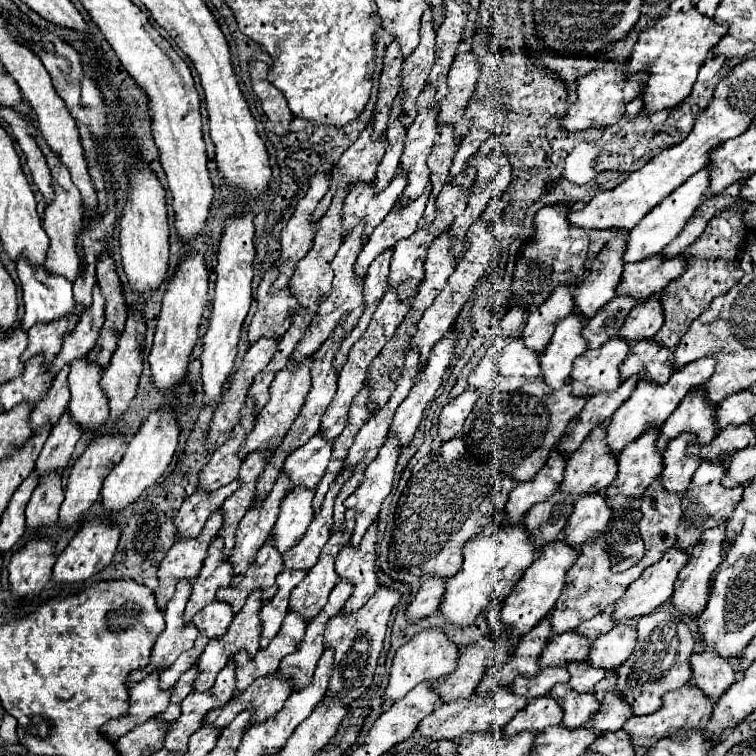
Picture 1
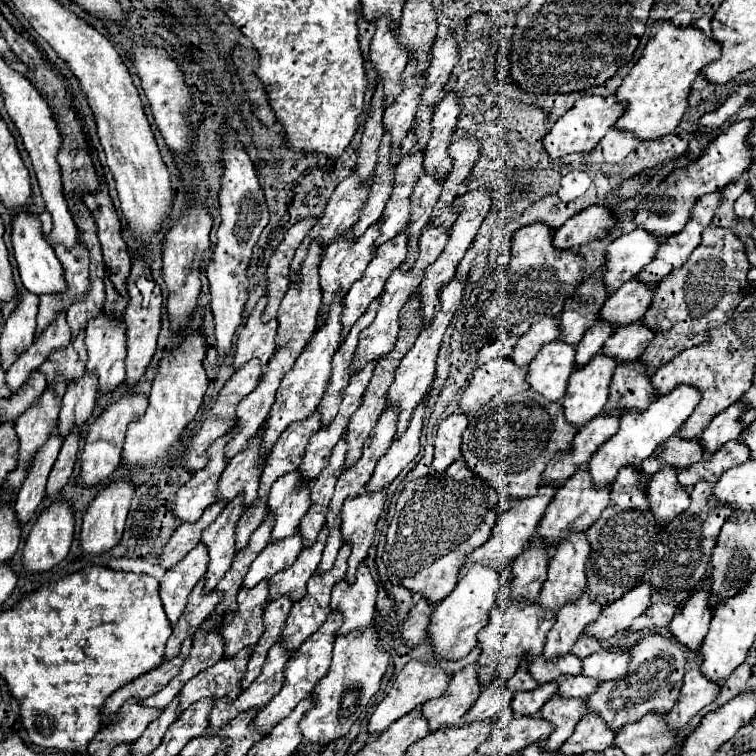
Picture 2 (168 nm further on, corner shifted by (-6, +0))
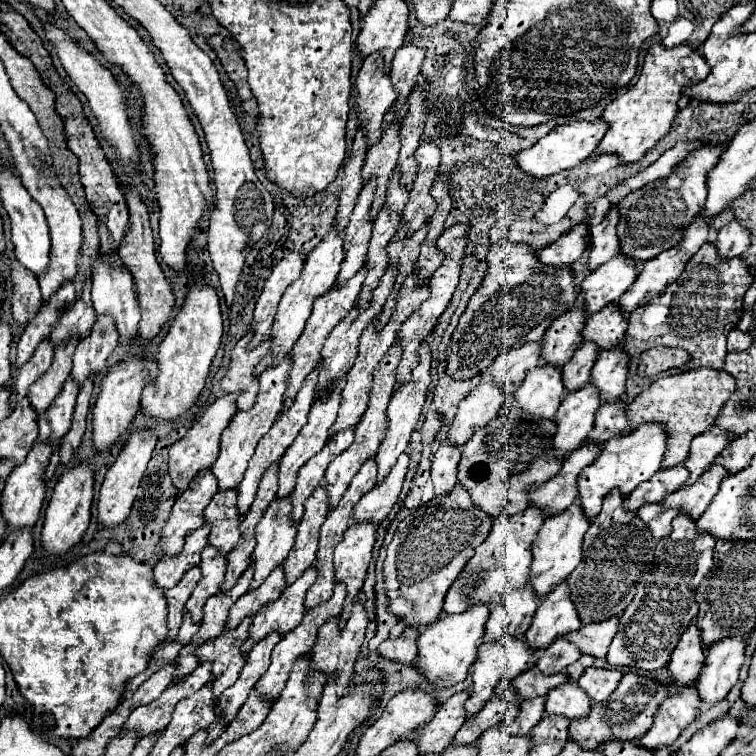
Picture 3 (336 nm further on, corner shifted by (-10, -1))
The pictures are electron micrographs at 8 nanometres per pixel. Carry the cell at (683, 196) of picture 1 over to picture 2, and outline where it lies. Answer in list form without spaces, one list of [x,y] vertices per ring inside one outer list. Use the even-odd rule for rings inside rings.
[[[635,228],[633,232],[613,240],[607,246],[605,256],[607,292],[615,292],[623,282],[635,278],[643,266],[655,258],[659,244],[661,240],[657,236],[651,236],[651,232],[643,232],[643,228]]]

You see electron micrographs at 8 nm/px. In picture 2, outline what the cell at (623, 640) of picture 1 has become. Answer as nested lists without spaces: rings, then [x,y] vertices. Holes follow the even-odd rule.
[[[601,648],[599,652],[583,658],[583,676],[597,678],[599,682],[623,678],[629,668],[629,650]]]

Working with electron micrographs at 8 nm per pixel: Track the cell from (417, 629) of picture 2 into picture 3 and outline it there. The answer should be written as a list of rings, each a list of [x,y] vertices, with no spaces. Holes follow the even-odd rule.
[[[407,627],[401,637],[393,639],[393,641],[383,641],[377,649],[377,655],[383,659],[389,659],[389,661],[409,665],[417,657],[417,635],[419,635],[419,631],[415,627]]]

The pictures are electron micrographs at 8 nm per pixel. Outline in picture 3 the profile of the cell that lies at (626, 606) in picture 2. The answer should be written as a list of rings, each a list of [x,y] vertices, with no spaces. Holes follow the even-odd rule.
[[[617,617],[607,619],[603,623],[583,625],[579,631],[569,633],[569,641],[577,645],[577,649],[591,657],[605,657],[611,645],[613,635],[617,633]]]

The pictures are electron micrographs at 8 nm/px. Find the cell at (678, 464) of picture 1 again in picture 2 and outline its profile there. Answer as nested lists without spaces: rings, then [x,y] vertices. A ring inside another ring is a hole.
[[[663,468],[655,472],[655,476],[649,482],[649,502],[651,512],[655,514],[657,522],[671,522],[679,512],[683,512],[689,506],[689,492],[677,482],[677,470],[675,468]]]

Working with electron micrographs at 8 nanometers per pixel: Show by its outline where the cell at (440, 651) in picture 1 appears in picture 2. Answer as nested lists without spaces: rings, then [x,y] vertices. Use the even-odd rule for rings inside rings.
[[[409,660],[405,664],[405,668],[397,674],[395,684],[391,686],[389,694],[383,698],[383,702],[375,708],[375,712],[369,718],[369,734],[377,736],[379,732],[383,732],[391,722],[395,722],[397,718],[405,716],[407,712],[411,712],[413,708],[421,706],[423,702],[431,700],[431,698],[439,698],[449,684],[451,676],[439,666],[439,664],[425,664],[421,660]]]

